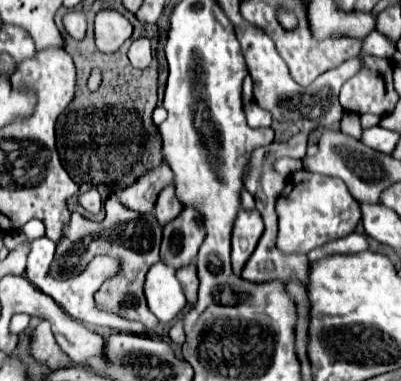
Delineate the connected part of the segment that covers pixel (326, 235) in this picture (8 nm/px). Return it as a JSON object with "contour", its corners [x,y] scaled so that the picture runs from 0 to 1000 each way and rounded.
{"contour":[[[773,449],[743,454],[743,533],[728,549],[728,664],[773,664],[778,654],[878,612],[903,559],[858,475],[838,465],[788,459]]]}

